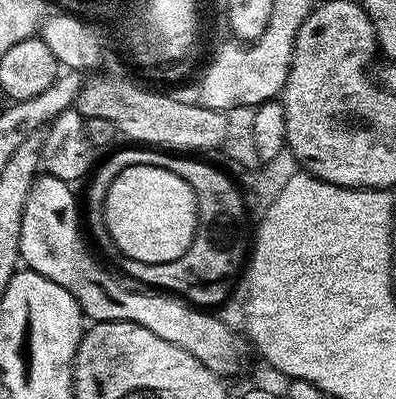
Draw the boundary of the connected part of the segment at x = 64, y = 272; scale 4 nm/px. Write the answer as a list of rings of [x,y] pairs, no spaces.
[[[45,174],[39,175],[31,186],[31,190],[28,194],[28,200],[26,200],[22,225],[20,226],[20,250],[22,255],[20,257],[21,263],[25,265],[29,271],[40,274],[44,278],[48,278],[52,282],[56,282],[56,286],[64,286],[64,290],[68,290],[68,294],[72,294],[72,298],[78,303],[79,308],[82,310],[83,317],[89,318],[94,322],[101,322],[103,320],[123,320],[124,322],[132,322],[133,324],[139,324],[144,326],[144,330],[152,330],[152,334],[156,334],[156,338],[164,338],[164,342],[172,342],[176,346],[180,346],[180,350],[184,350],[188,354],[192,354],[192,358],[196,358],[208,369],[209,372],[214,373],[219,378],[227,378],[226,376],[238,376],[246,368],[246,348],[248,349],[248,340],[241,331],[237,332],[234,328],[229,328],[224,321],[218,316],[213,316],[213,311],[203,310],[201,307],[195,306],[192,303],[187,302],[180,295],[167,294],[161,290],[140,290],[144,292],[133,292],[130,288],[125,288],[118,280],[113,280],[96,261],[90,257],[90,252],[86,249],[86,244],[82,241],[82,228],[78,225],[78,212],[80,216],[80,208],[76,206],[76,198],[71,190],[73,188],[67,181],[58,179],[55,176],[48,176]]]

